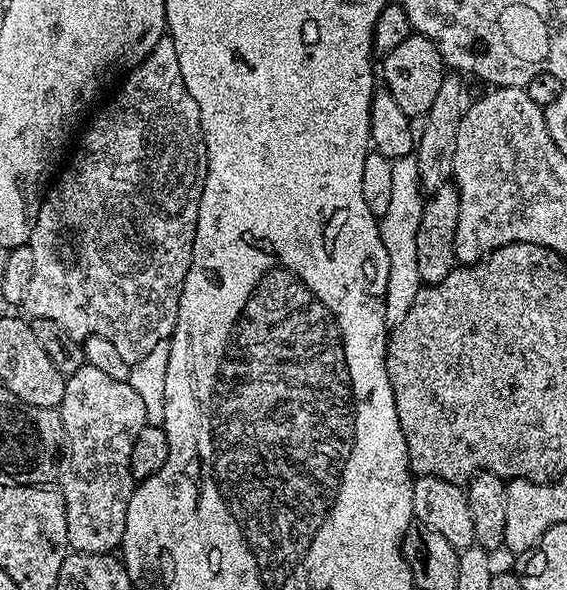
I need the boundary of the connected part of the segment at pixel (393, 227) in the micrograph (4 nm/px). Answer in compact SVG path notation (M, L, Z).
M410 156L392 161L391 205L379 220L383 248L387 248L389 271L387 272L387 292L385 293L385 320L390 327L397 326L403 316L415 304L415 296L422 288L419 276L419 259L415 253L415 236L419 232L419 220L425 207L423 191L419 180L419 164Z

